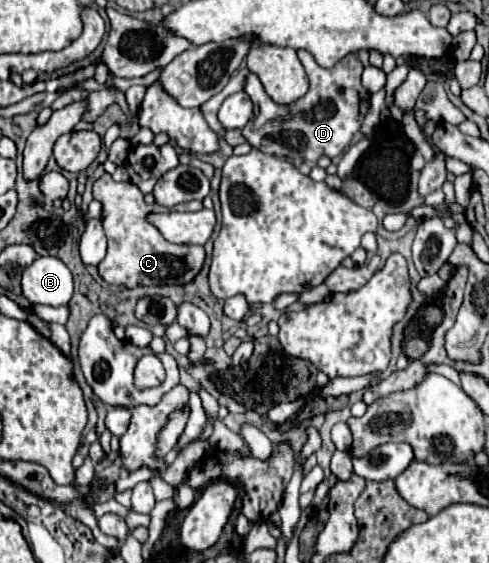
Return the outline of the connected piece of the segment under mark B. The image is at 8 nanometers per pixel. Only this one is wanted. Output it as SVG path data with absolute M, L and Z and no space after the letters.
M37 257L21 277L23 295L31 303L61 307L73 295L73 277L67 265L55 257Z

